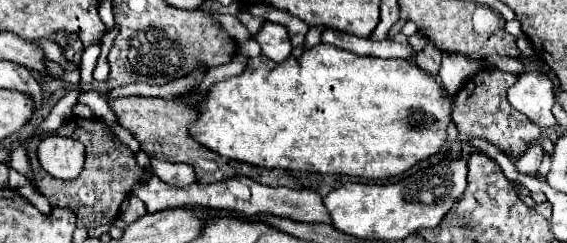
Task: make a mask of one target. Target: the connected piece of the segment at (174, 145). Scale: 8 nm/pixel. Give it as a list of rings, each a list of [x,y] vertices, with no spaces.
[[[131,96],[131,98],[117,98],[115,102],[109,102],[111,110],[117,114],[119,124],[123,128],[127,128],[133,138],[139,140],[141,150],[145,154],[149,154],[151,158],[159,158],[159,160],[167,160],[167,162],[175,162],[175,164],[189,164],[193,166],[197,180],[201,184],[209,184],[209,182],[221,182],[221,180],[229,180],[233,176],[247,176],[255,182],[267,184],[267,186],[289,186],[289,188],[301,188],[301,182],[297,182],[297,178],[293,178],[289,172],[283,170],[267,170],[267,168],[257,168],[257,166],[249,166],[249,164],[241,164],[241,162],[233,162],[227,158],[221,158],[219,154],[207,150],[205,146],[201,146],[199,142],[195,142],[189,134],[189,126],[199,118],[199,112],[195,108],[183,106],[181,102],[175,100],[163,100],[163,98],[143,98],[143,96]]]

